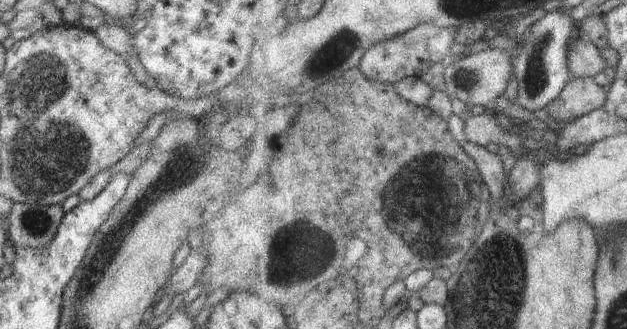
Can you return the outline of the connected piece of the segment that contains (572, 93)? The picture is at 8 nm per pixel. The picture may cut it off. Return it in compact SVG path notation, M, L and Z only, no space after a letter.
M593 77L573 79L562 95L548 106L547 111L554 119L568 122L600 111L608 98L609 91L600 87Z

